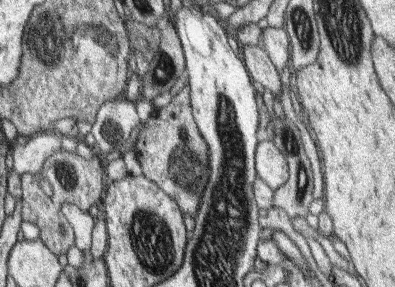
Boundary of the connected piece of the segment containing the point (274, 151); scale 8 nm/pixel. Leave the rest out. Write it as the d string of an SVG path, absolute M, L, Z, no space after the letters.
M262 139L254 155L257 176L274 191L289 179L289 166L273 141Z

